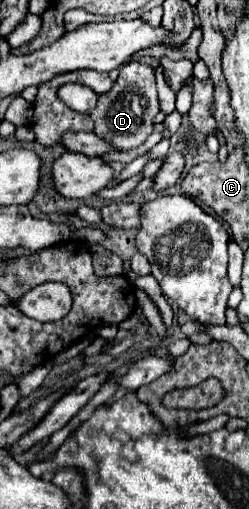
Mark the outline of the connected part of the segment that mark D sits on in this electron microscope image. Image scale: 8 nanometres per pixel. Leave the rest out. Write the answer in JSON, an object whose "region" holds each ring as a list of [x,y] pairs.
{"region":[[[128,64],[120,72],[112,90],[98,98],[96,110],[92,110],[94,132],[104,140],[112,142],[118,150],[128,150],[140,146],[152,134],[154,116],[158,112],[160,112],[160,102],[158,102],[154,68],[150,64]]]}

